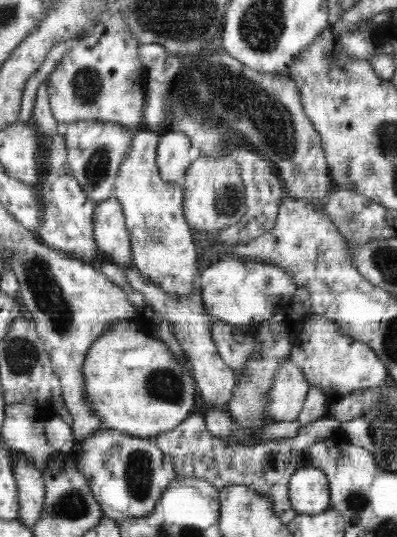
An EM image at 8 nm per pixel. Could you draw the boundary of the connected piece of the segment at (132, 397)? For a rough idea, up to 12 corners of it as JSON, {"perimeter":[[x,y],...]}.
{"perimeter":[[117,325],[82,375],[103,429],[176,428],[196,381],[162,339]]}

